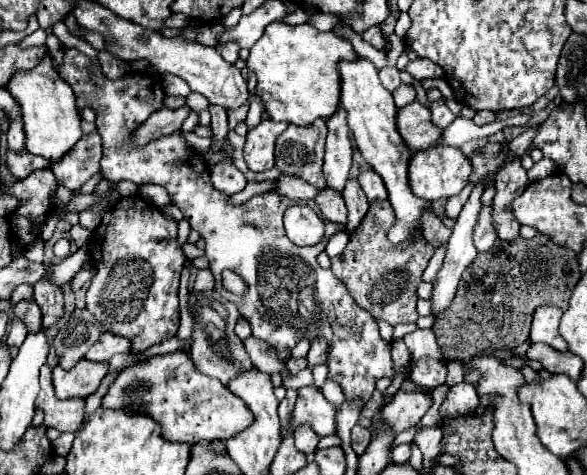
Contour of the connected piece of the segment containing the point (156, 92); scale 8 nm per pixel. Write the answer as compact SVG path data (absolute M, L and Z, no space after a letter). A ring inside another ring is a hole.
M68 48L64 52L64 64L58 68L58 72L72 86L78 108L90 106L96 112L96 128L102 136L102 146L104 146L104 156L100 162L102 176L114 184L120 180L130 180L134 184L150 182L150 184L160 184L168 190L172 204L182 210L182 214L184 214L184 218L188 218L190 226L196 232L200 232L200 236L206 240L204 250L206 250L206 258L210 262L210 270L214 272L214 278L216 278L214 288L218 292L222 292L224 298L228 298L238 308L238 312L250 322L254 338L268 342L278 352L292 350L298 344L298 340L302 340L302 338L306 338L310 342L316 338L324 338L328 342L328 360L326 360L328 378L342 386L348 402L352 402L356 398L360 398L362 402L368 402L376 388L376 380L380 380L380 378L392 380L396 376L394 362L390 358L390 344L380 338L376 320L366 310L358 308L358 304L348 294L346 284L342 284L342 280L338 280L332 274L332 270L324 270L318 266L316 256L326 248L326 240L322 240L320 244L310 246L310 248L300 248L300 246L294 246L286 238L286 232L282 226L282 214L284 214L284 208L292 204L292 200L278 196L274 192L266 192L266 194L254 196L246 204L240 204L240 206L230 204L226 194L212 188L210 172L196 168L196 158L200 158L200 156L190 146L186 146L186 140L180 136L180 132L170 134L162 140L156 140L154 144L146 144L146 148L130 148L130 144L126 144L126 140L130 140L130 132L142 120L146 120L146 116L150 116L150 112L162 108L164 90L162 90L160 76L154 76L150 72L130 72L128 76L124 76L120 80L110 80L102 74L98 60L84 56L76 48ZM226 268L234 270L246 282L248 290L244 296L236 296L222 288L222 270L226 270Z

